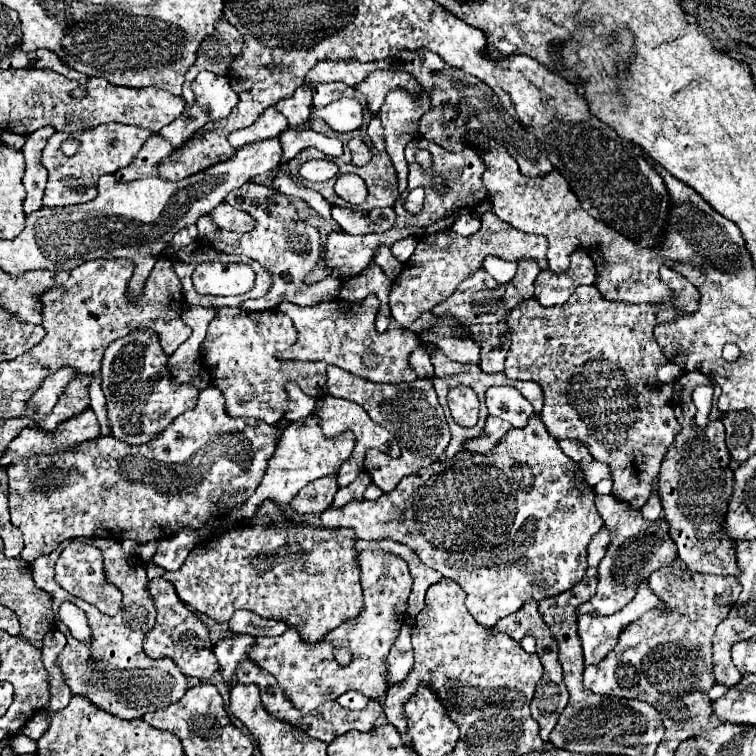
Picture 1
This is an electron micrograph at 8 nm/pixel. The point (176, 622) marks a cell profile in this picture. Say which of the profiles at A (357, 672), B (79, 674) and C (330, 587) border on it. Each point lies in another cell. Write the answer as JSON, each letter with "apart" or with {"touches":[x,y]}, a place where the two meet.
{"A":"apart","B":{"touches":[151,629]},"C":{"touches":[174,589]}}

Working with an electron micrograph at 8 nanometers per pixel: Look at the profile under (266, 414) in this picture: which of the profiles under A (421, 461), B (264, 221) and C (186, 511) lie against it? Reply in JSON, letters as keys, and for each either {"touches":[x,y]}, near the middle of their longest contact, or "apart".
{"A":{"touches":[326,383]},"B":{"touches":[256,310]},"C":{"touches":[235,415]}}

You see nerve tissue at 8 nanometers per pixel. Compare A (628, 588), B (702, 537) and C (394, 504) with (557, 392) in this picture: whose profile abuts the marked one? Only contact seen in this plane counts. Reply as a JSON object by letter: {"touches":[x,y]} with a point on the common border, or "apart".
{"A":{"touches":[625,500]},"B":{"touches":[674,436]},"C":{"touches":[546,428]}}

